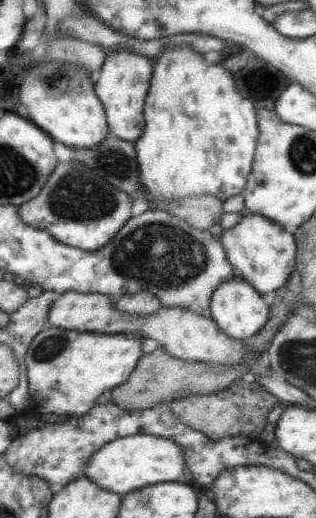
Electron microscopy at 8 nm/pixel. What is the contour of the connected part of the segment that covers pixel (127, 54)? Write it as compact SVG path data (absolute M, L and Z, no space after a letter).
M128 48L106 54L94 84L96 95L105 109L110 135L133 144L142 135L145 124L143 109L152 74L153 61L145 55Z

